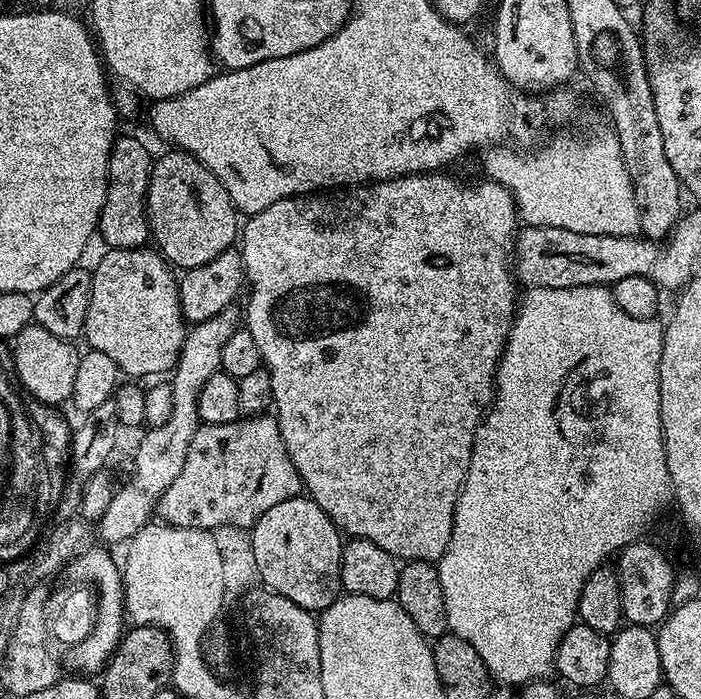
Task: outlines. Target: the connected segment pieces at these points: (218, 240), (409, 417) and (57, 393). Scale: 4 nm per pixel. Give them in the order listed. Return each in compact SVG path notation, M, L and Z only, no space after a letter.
M168 150L152 166L146 201L148 230L169 265L180 270L206 266L238 240L238 213L230 194L210 170L189 152Z
M426 172L418 176L400 176L397 180L378 180L363 186L348 186L343 190L321 190L315 194L291 196L285 200L279 200L274 202L274 206L266 206L266 210L249 216L243 221L242 244L244 240L244 248L239 249L240 257L244 259L244 274L247 283L250 285L247 289L247 292L249 291L248 305L245 306L244 312L242 308L242 320L248 329L248 333L254 338L254 343L258 346L263 367L267 368L270 374L274 415L280 427L282 442L286 442L290 462L294 462L294 466L300 475L303 491L334 521L345 537L374 542L374 546L382 546L382 550L386 550L386 554L396 557L397 561L400 562L412 560L439 561L441 554L444 553L450 542L456 503L460 497L460 489L464 487L464 479L470 466L476 428L481 422L482 410L487 409L494 399L496 367L500 365L504 343L508 340L512 321L518 307L518 291L516 292L518 281L514 275L514 245L518 231L518 213L510 190L506 190L506 186L487 178L480 178L477 184L463 184L462 181L455 180L452 176L444 175L448 174Z
M35 322L19 332L14 337L14 347L10 353L14 361L14 371L27 392L32 392L34 398L38 398L43 404L67 405L74 394L74 378L78 375L78 362L81 357L81 353L76 352L76 346L75 343L50 334L50 330Z

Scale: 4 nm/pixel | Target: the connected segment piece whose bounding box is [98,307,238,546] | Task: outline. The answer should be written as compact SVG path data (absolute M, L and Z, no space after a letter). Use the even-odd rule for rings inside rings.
M235 307L227 308L222 314L208 318L201 324L193 324L187 329L184 345L180 351L180 360L170 376L172 389L172 413L162 426L148 428L143 433L140 445L136 448L136 457L132 460L132 477L124 485L117 487L112 494L110 506L100 515L98 527L105 545L123 545L131 540L138 530L150 523L157 511L162 494L182 474L182 466L186 466L186 454L190 446L190 438L199 430L202 423L200 411L196 403L202 394L202 386L210 382L215 372L220 371L222 362L222 346L230 334L234 334L238 327L238 312Z

